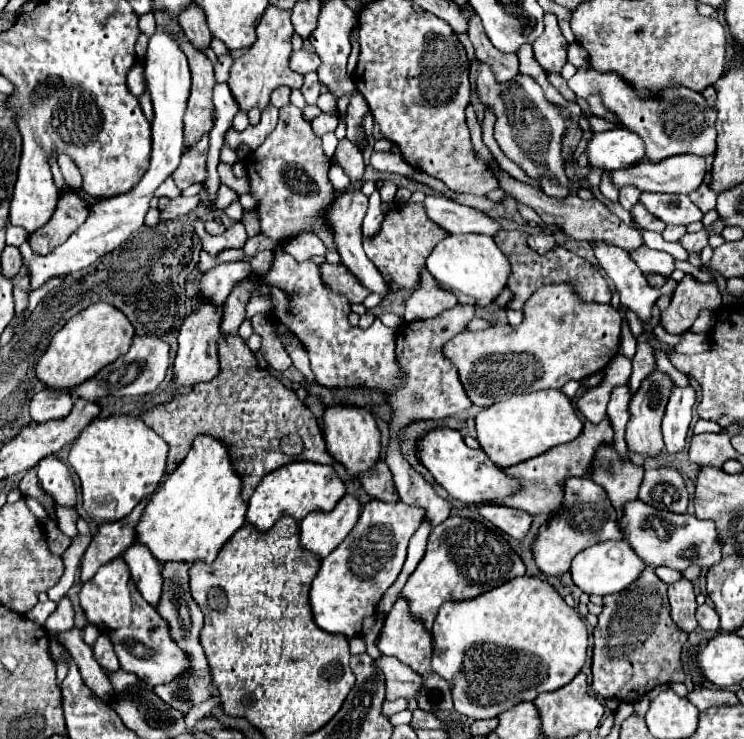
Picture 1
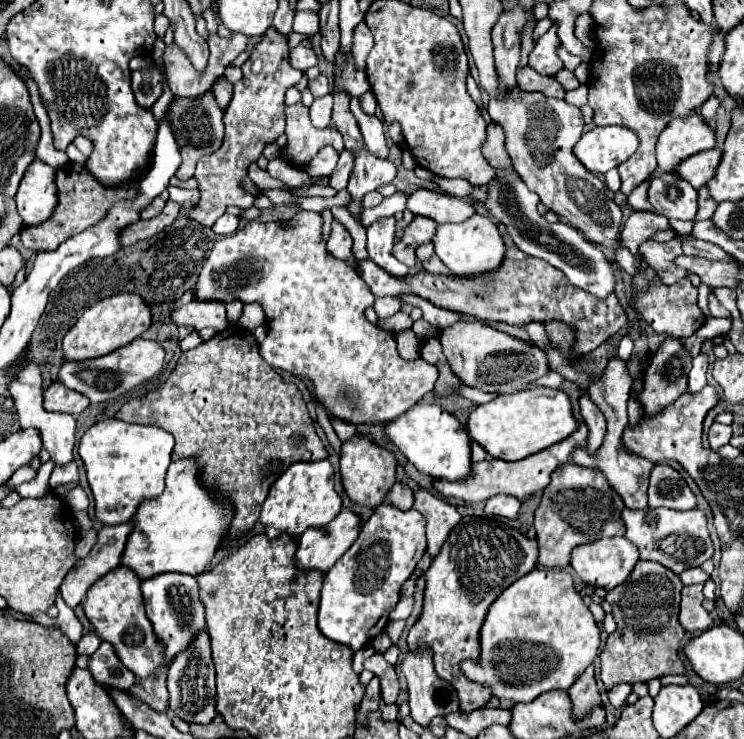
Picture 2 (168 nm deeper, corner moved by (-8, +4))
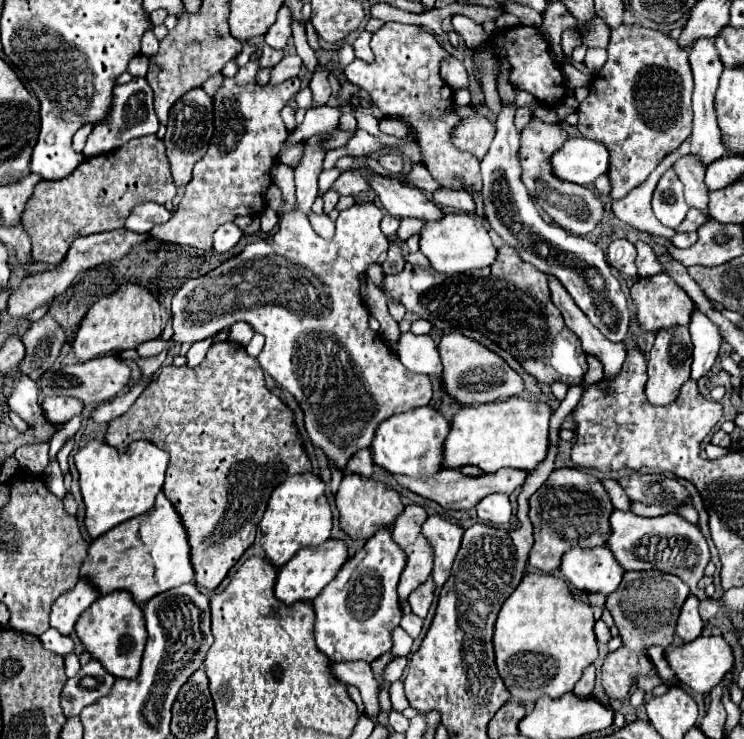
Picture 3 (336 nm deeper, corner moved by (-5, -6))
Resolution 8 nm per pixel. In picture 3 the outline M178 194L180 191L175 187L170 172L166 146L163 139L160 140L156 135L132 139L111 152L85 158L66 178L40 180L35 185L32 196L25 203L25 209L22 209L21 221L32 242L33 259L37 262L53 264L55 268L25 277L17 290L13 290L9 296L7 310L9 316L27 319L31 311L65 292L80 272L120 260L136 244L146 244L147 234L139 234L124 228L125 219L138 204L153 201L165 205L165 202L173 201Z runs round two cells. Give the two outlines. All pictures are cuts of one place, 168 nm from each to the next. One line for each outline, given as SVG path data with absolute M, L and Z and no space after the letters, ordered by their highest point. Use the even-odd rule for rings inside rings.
M156 135L143 136L132 139L111 152L85 158L66 178L40 180L25 203L25 209L22 209L21 221L32 242L33 259L57 267L67 255L71 243L79 236L124 228L125 219L136 205L150 201L165 205L165 202L173 201L178 194L180 191L175 187L170 172L163 139L160 140Z
M116 228L106 232L97 234L89 234L88 236L79 236L76 238L71 247L67 251L67 255L64 260L61 261L57 267L52 270L45 270L34 273L25 277L25 279L19 284L17 290L13 290L13 293L9 296L8 310L9 316L18 319L27 319L27 315L37 307L41 307L45 302L53 300L65 292L67 288L73 282L76 276L80 272L90 270L101 264L112 263L114 260L120 260L131 248L136 244L146 244L147 234L139 234L131 229Z

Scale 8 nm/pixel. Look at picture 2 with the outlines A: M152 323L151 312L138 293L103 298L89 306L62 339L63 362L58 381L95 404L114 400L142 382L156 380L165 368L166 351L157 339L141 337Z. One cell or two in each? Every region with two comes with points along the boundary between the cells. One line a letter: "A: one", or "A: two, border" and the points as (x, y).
A: two, border (140, 337), (132, 339), (114, 351), (90, 360), (65, 361)

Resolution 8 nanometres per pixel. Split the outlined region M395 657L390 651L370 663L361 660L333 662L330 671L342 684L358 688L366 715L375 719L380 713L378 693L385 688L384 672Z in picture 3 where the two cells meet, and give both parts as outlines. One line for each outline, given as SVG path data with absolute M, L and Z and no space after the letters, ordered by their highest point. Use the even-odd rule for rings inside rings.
M386 652L386 654L382 654L382 656L377 657L374 662L370 662L371 670L374 674L374 680L377 680L378 683L378 691L382 691L385 688L384 683L384 672L388 667L389 663L392 663L392 660L395 658L392 652Z
M342 661L330 664L331 675L346 686L355 686L361 692L365 713L371 719L379 716L380 707L378 700L378 683L374 680L374 674L370 663L365 661Z

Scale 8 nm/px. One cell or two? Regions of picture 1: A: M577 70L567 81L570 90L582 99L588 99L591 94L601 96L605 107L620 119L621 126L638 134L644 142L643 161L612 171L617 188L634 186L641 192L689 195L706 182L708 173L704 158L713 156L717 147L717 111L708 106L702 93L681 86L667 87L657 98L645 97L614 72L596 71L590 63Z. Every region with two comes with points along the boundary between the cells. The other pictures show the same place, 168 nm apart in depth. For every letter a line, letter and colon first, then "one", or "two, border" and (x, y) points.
A: two, border (704, 157), (697, 154), (683, 153), (669, 155), (655, 162), (648, 159), (644, 160)

